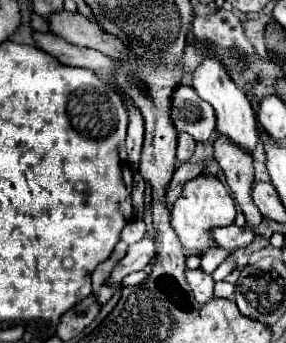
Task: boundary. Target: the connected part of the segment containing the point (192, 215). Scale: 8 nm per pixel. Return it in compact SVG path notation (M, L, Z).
M201 174L183 186L181 196L175 200L175 206L171 208L171 226L177 232L179 242L189 250L197 250L197 256L201 256L207 250L215 248L215 242L211 242L211 230L215 226L233 224L235 216L237 216L235 202L227 194L221 180L215 176Z

